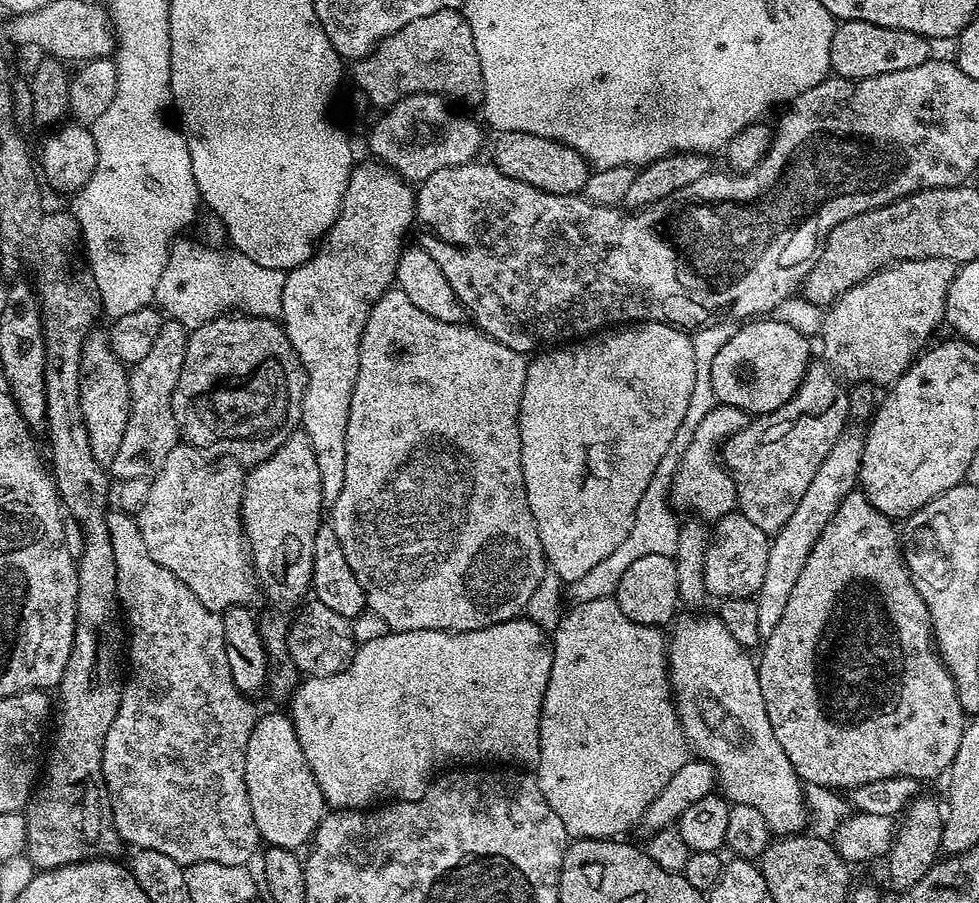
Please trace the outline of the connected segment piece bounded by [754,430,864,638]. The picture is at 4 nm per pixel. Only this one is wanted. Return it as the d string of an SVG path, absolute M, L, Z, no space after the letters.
M846 430L834 442L830 454L822 458L822 466L818 466L818 474L810 478L810 486L806 494L802 494L802 502L798 502L798 510L790 514L790 522L782 526L775 533L769 546L769 557L766 565L766 576L762 581L761 590L754 597L758 606L758 630L761 637L774 634L774 628L782 619L786 611L786 602L790 602L790 593L794 591L794 585L798 583L798 574L802 574L802 566L806 566L806 558L810 558L810 550L814 542L826 530L830 518L838 514L838 506L847 496L857 491L860 479L860 467L862 466L862 450L864 449L864 436L855 436L852 430Z

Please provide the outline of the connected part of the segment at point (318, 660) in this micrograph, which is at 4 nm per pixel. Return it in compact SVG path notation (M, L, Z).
M315 598L305 601L293 615L288 629L288 656L307 677L332 677L348 667L358 647L353 623Z

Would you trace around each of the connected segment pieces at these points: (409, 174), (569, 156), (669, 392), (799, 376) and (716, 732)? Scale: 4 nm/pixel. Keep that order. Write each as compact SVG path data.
M415 92L396 101L368 136L368 148L376 155L373 157L409 182L423 182L438 170L473 163L477 156L468 145L468 124L451 112L447 103L445 97L434 92Z
M502 132L495 138L496 145L492 148L490 160L498 170L502 170L502 174L506 174L506 178L518 178L518 182L526 182L550 194L575 196L583 193L584 183L590 175L590 165L570 146L525 132Z
M646 320L601 330L587 338L541 351L536 358L528 365L520 403L522 478L526 498L530 502L530 514L534 514L538 538L542 538L542 550L548 559L551 575L556 575L563 582L571 582L594 570L598 562L610 558L610 554L622 546L626 534L630 534L630 526L634 526L634 510L638 510L638 502L642 502L642 494L646 494L646 486L650 486L650 478L654 478L658 462L662 462L666 450L670 450L670 442L674 442L674 434L678 434L678 426L682 426L682 418L686 418L686 406L690 406L690 394L694 391L694 346L691 335L685 329L674 324L663 324L660 320Z
M752 318L733 331L730 342L718 350L710 366L717 401L755 416L764 416L788 404L798 390L813 359L809 337L775 318Z
M719 615L683 616L675 621L672 636L670 632L667 641L668 683L672 686L676 713L680 715L680 725L691 751L716 769L719 791L732 804L754 806L754 810L766 818L769 833L777 837L803 833L810 824L804 798L805 785L790 758L786 758L786 750L782 750L778 738L774 738L774 726L770 726L770 714L766 714L766 702L758 682L758 664L753 653L734 642L734 634L726 630Z

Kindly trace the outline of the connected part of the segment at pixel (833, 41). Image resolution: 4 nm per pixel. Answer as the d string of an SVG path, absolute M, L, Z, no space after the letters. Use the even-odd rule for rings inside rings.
M846 20L837 23L834 38L830 38L830 66L835 75L847 80L874 78L878 74L894 74L894 70L914 70L933 55L933 45L925 36L910 30L894 30L874 26L874 22Z

